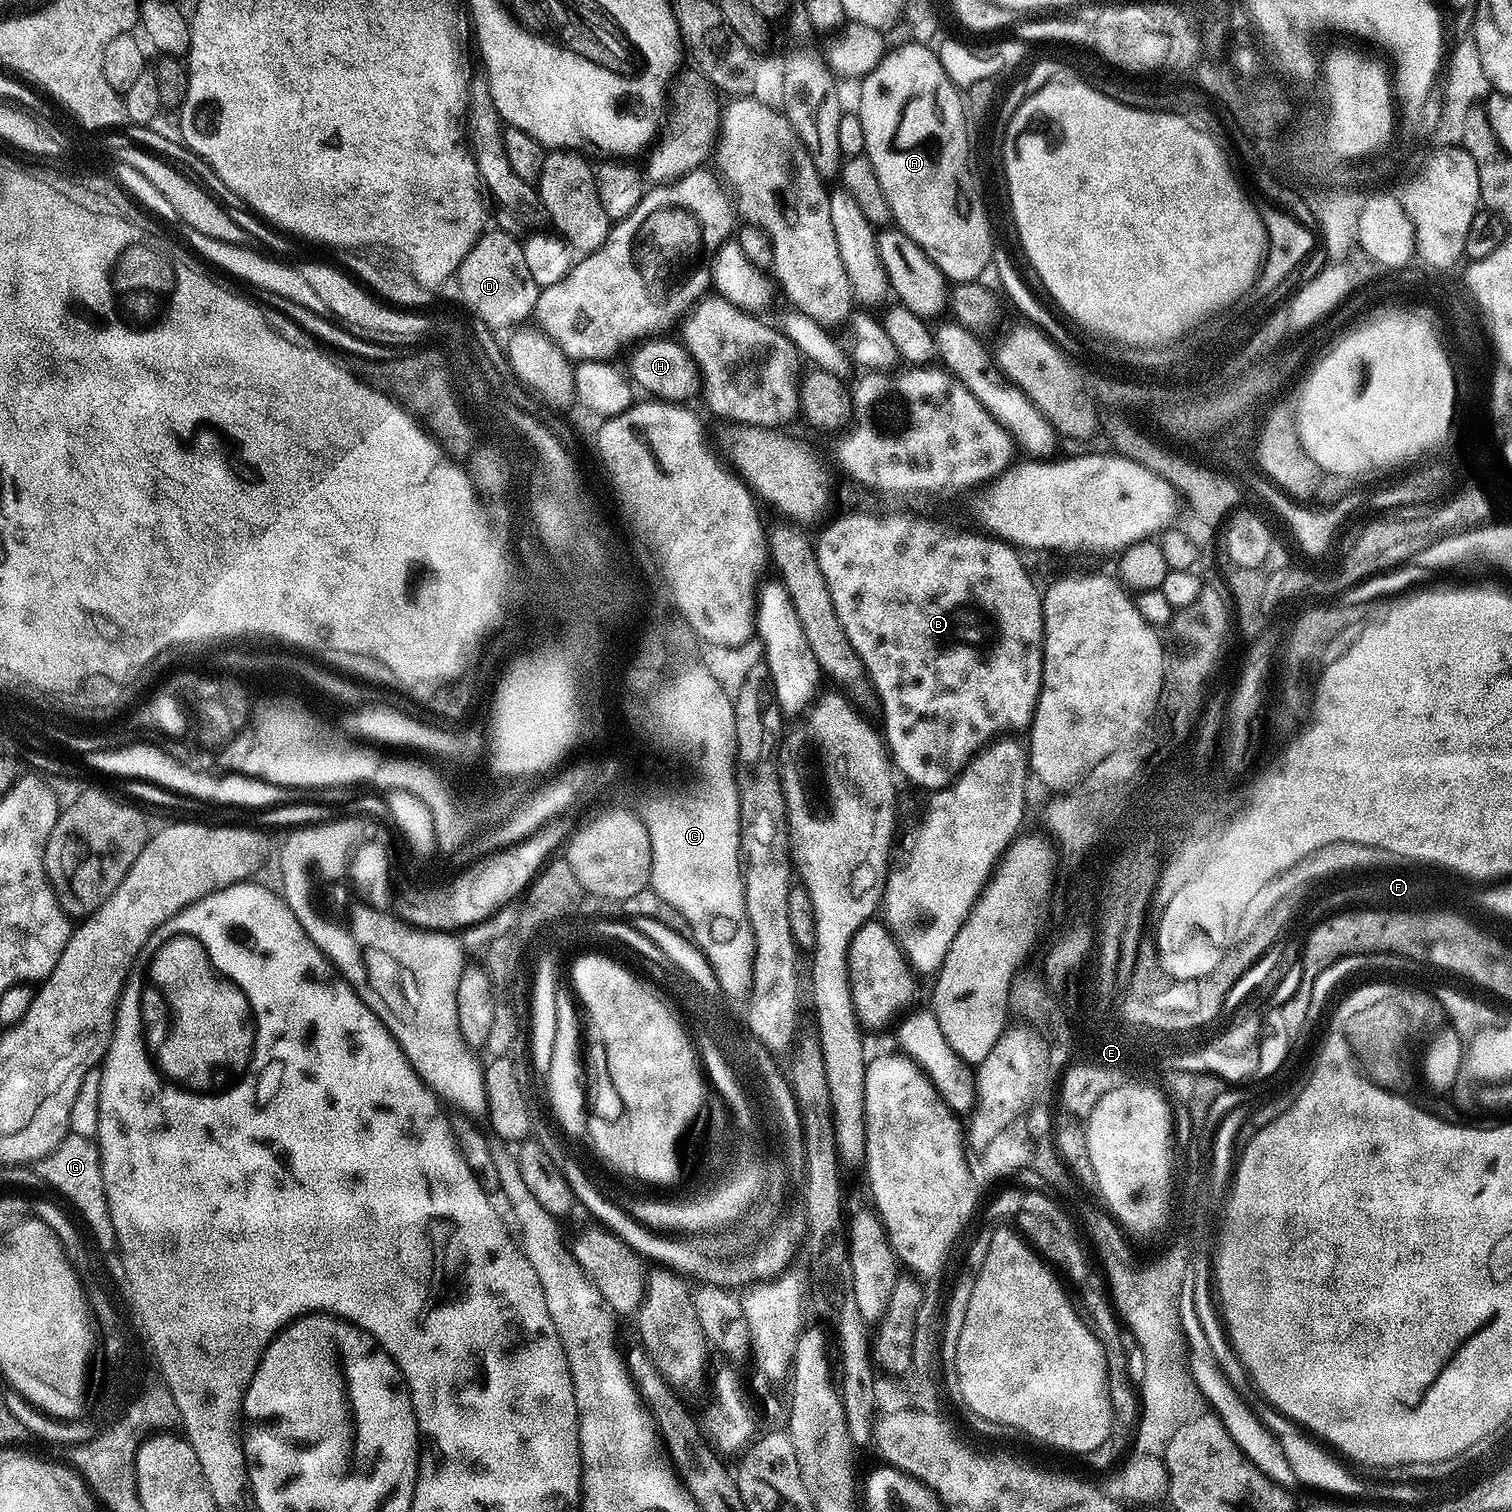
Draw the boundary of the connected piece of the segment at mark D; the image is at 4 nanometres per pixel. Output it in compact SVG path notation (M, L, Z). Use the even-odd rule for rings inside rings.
M488 230L483 236L479 236L470 254L466 254L466 258L460 263L458 275L463 306L468 307L469 313L489 329L515 329L536 311L541 287L534 282L533 275L526 267L523 243L504 232Z

